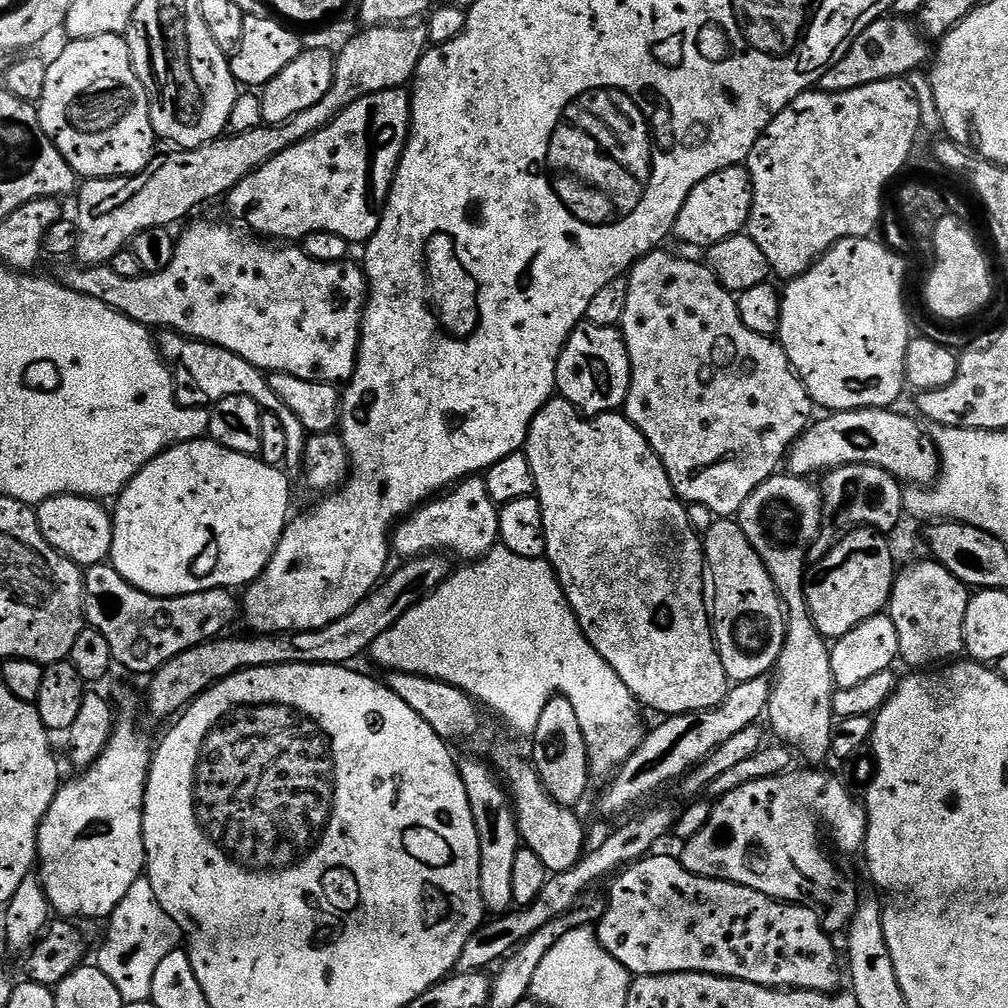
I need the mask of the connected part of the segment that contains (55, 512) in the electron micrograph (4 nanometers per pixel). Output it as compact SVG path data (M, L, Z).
M62 494L46 498L41 504L35 505L38 530L42 538L46 538L46 542L50 542L50 546L58 550L58 554L62 554L82 570L105 563L112 554L112 513L100 504L103 503L91 496Z

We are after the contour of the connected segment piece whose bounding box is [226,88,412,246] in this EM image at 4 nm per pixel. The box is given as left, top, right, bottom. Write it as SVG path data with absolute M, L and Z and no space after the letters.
M391 88L390 90L382 90L378 94L370 94L358 102L354 102L342 114L338 114L338 118L334 118L326 127L318 130L318 134L314 134L310 138L290 146L290 150L282 150L282 154L270 158L270 162L263 164L257 172L250 173L246 179L238 182L238 186L234 186L226 197L228 208L234 215L244 216L245 222L249 224L247 227L260 238L271 238L276 242L302 242L307 236L315 232L329 232L330 234L342 234L342 238L346 238L349 245L363 245L378 230L380 215L384 213L384 207L388 201L388 195L392 189L392 183L396 177L404 147L408 141L408 133L411 126L412 101L409 93L404 88Z

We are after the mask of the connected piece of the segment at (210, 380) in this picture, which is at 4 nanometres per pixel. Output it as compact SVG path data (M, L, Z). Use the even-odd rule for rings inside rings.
M171 330L161 331L159 335L160 355L169 365L181 364L188 371L189 378L196 383L197 390L208 399L208 402L225 400L231 396L241 396L253 400L260 407L261 412L276 415L278 422L282 422L282 426L286 429L284 464L289 469L301 467L306 439L304 427L302 422L298 422L294 410L290 410L290 406L286 406L286 402L282 402L282 398L278 398L278 394L274 394L265 373L261 372L259 368L255 368L250 362L246 362L246 358L238 358L238 354L234 354L230 350L222 350L213 344L204 344L201 340L189 340L188 337L180 335L179 332Z

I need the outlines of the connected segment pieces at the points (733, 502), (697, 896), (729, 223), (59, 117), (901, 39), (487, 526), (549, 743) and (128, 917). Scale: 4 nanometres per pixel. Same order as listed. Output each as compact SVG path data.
M664 251L649 252L637 264L632 265L626 276L630 295L626 297L626 314L622 331L624 345L628 348L628 357L632 367L632 381L628 396L624 399L622 412L628 417L629 422L644 435L646 442L654 450L654 454L658 454L677 496L684 501L685 505L701 504L706 506L706 510L712 512L713 517L732 518L739 513L742 502L746 502L746 498L750 498L750 494L754 494L754 490L762 486L762 482L777 475L779 468L776 467L779 464L781 467L785 463L792 443L802 435L805 428L809 427L813 419L814 405L808 396L806 386L792 369L792 363L788 360L788 355L785 354L781 344L773 337L754 334L754 330L746 330L738 314L736 296L721 286L716 275L703 263L695 264L692 260L683 260L680 256L671 256L670 253Z
M649 854L635 864L629 864L611 881L612 889L606 892L604 913L595 925L596 937L602 947L622 962L633 977L705 972L781 990L805 988L811 992L832 992L841 987L842 968L836 965L833 937L825 932L819 912L803 904L786 904L728 880L699 876L686 870L675 855L656 855Z
M737 166L718 170L710 174L686 198L682 210L676 219L675 239L684 244L693 244L696 248L707 250L713 244L737 235L747 225L748 215L752 209L752 179L747 167Z
M102 34L98 38L86 38L85 40L68 40L65 48L56 56L56 61L48 64L46 74L46 86L42 86L42 98L38 101L38 111L40 114L40 125L44 133L54 142L54 146L66 158L66 162L76 171L77 177L90 180L107 180L113 176L137 176L143 172L154 159L157 151L158 137L152 129L152 119L150 118L150 106L148 105L148 95L138 78L138 74L132 69L132 59L128 49L127 39L123 35Z
M904 18L888 19L875 20L870 26L866 26L866 30L862 30L862 34L858 34L850 50L843 53L820 79L819 91L845 92L858 86L866 86L870 82L907 78L929 63L930 44L922 35L921 29Z
M479 475L469 476L460 481L451 490L437 495L435 498L423 503L415 512L408 513L403 520L395 525L390 536L390 548L400 558L415 558L429 554L449 554L453 552L461 556L464 562L481 560L492 548L497 547L500 538L500 508L490 498L490 490L486 490L486 482Z
M552 696L550 702L546 702L546 710L542 710L542 718L538 718L530 744L530 763L550 798L559 804L576 806L588 792L590 765L586 738L582 734L582 726L578 726L578 714L574 714L574 706L570 706L565 696Z
M146 876L130 886L126 897L108 918L108 932L100 948L98 967L122 994L125 1005L148 1004L152 998L154 974L167 954L177 951L183 941L183 932L173 918L163 910L158 896Z

